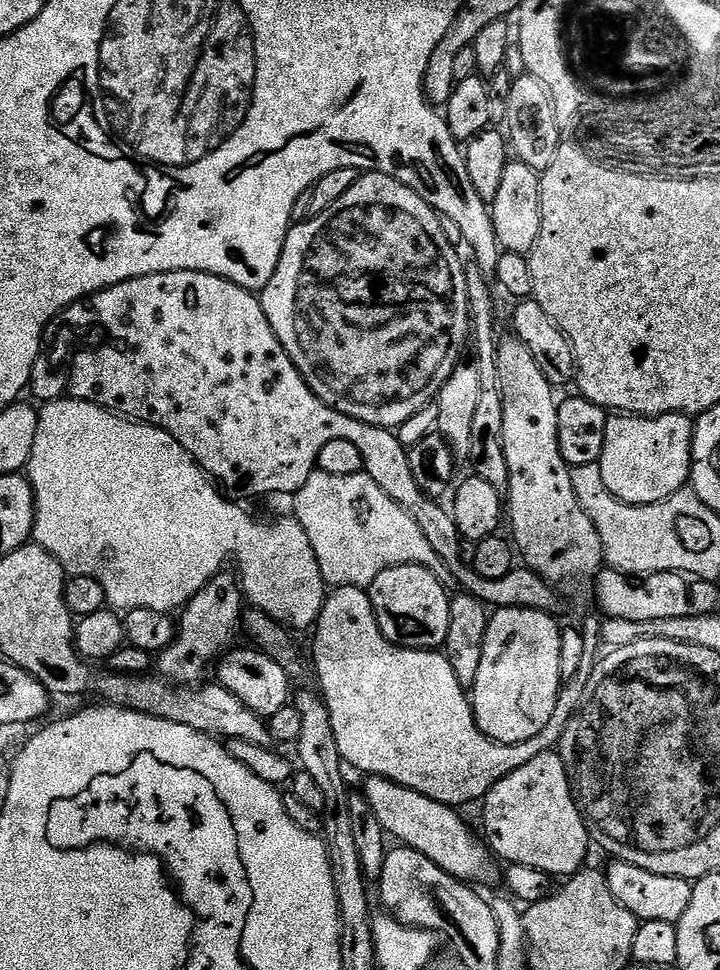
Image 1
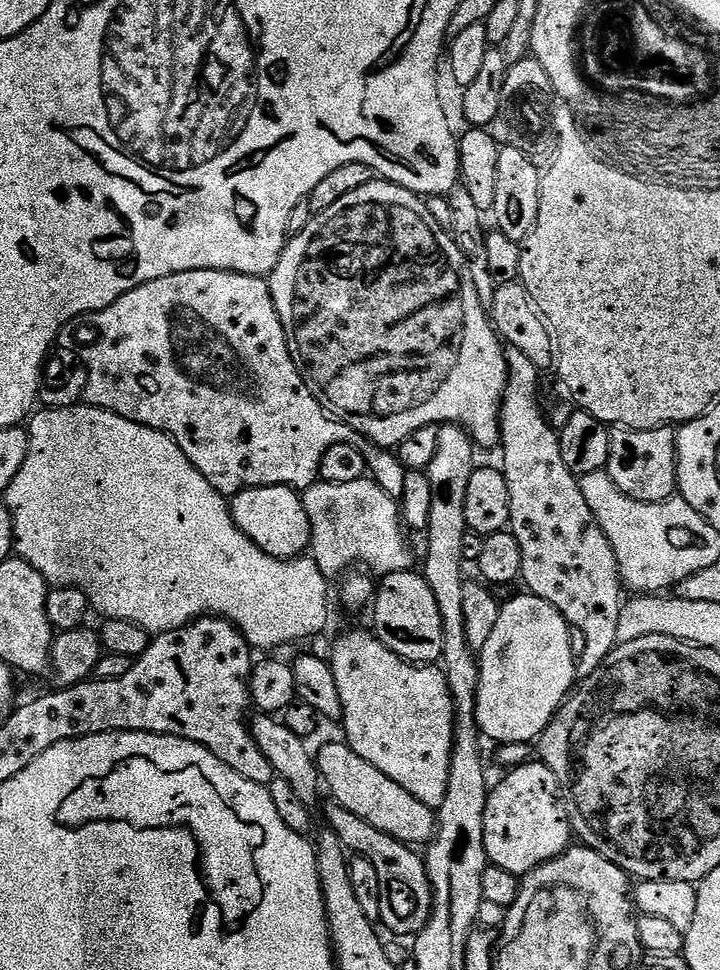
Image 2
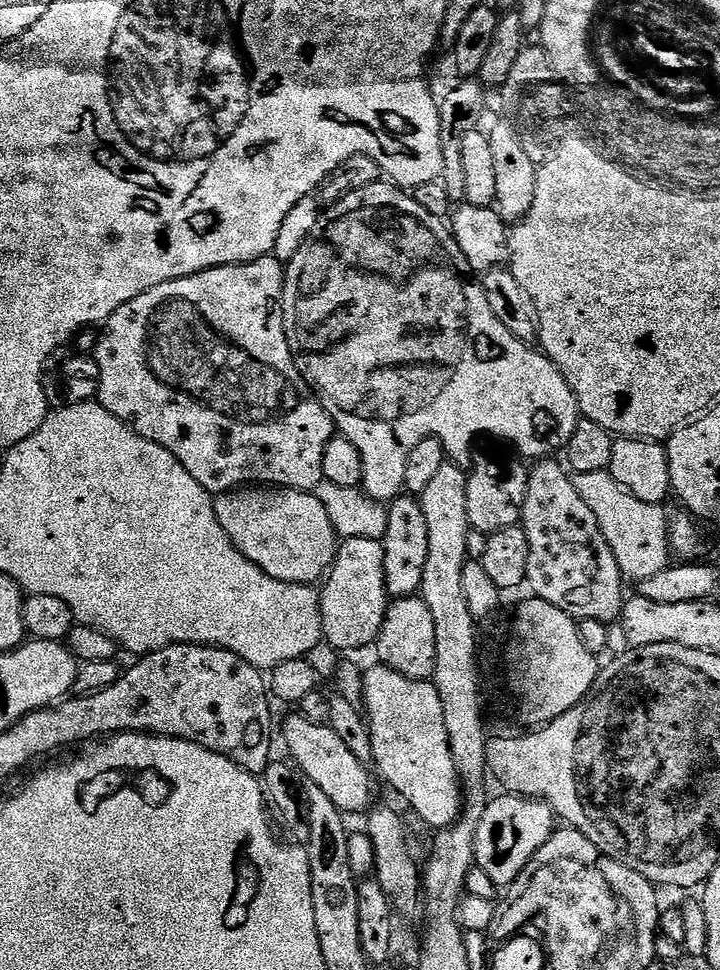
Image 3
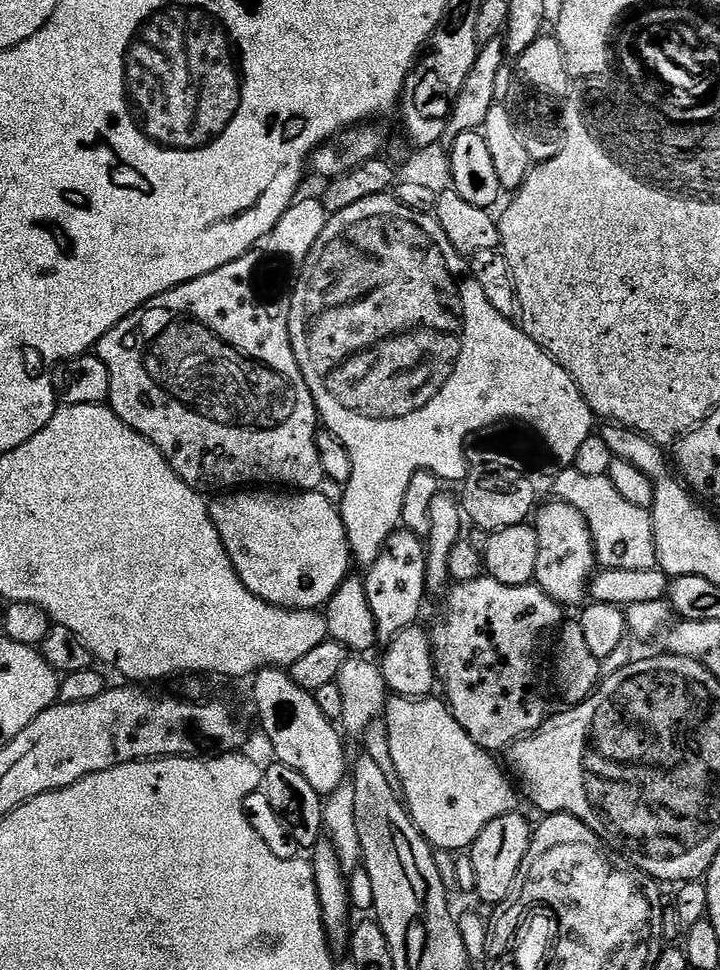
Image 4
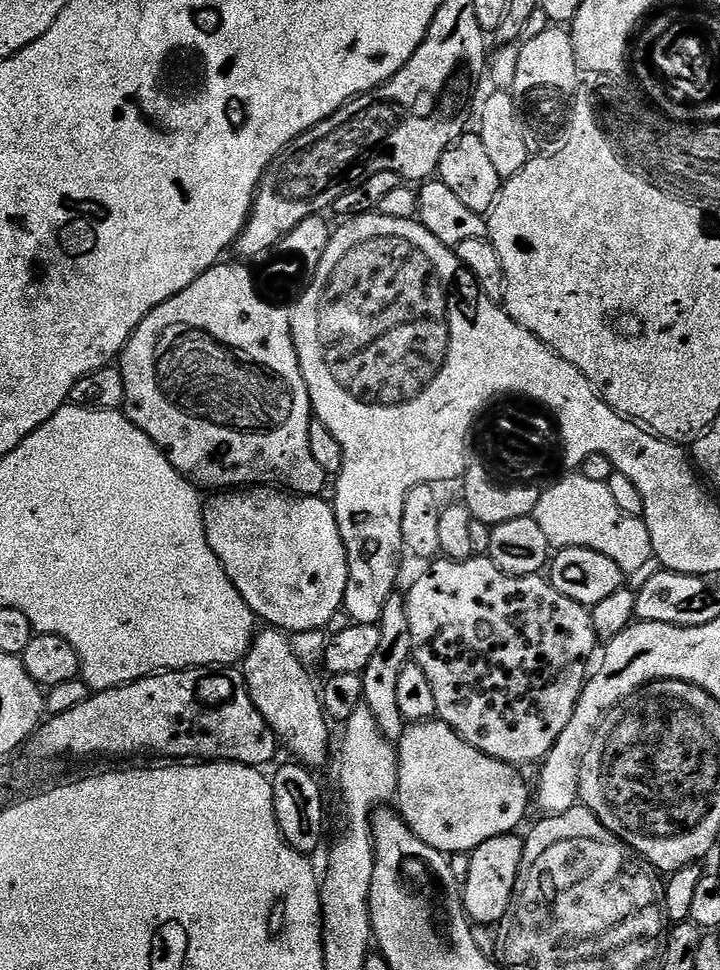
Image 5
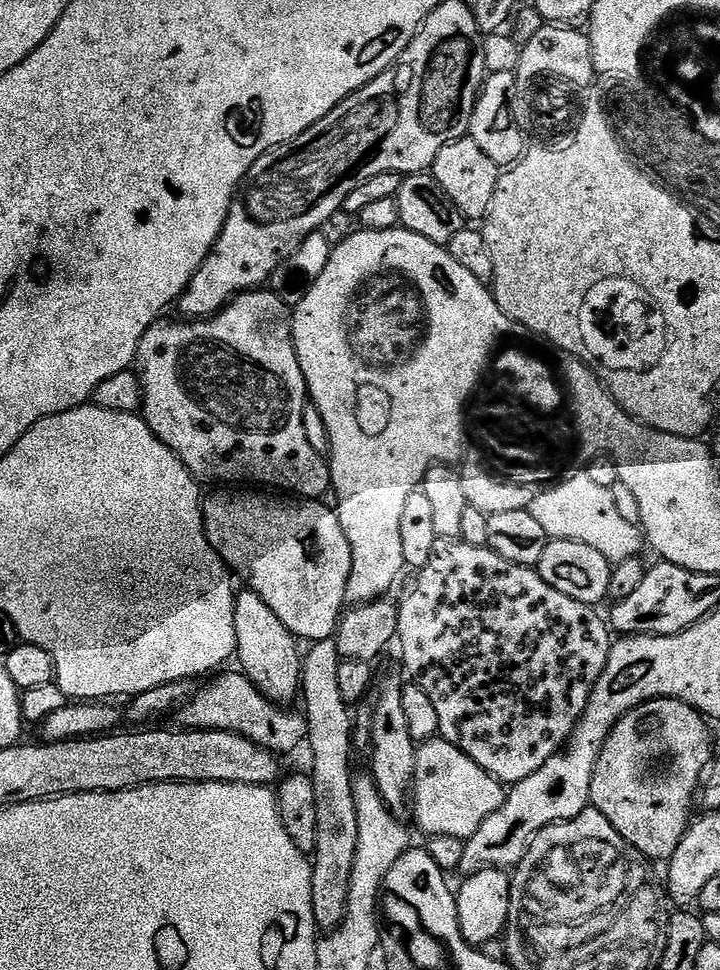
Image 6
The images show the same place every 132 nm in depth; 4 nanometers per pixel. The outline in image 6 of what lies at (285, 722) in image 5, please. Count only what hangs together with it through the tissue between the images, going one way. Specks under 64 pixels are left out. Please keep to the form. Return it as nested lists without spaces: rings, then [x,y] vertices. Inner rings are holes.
[[[244,590],[236,597],[236,609],[234,610],[234,626],[236,627],[236,654],[235,659],[240,660],[239,671],[254,682],[254,686],[266,698],[270,698],[274,703],[281,706],[291,705],[292,699],[301,695],[301,663],[298,656],[297,637],[286,626],[282,626],[282,621],[278,619],[278,614],[258,598],[258,594],[251,590]]]

